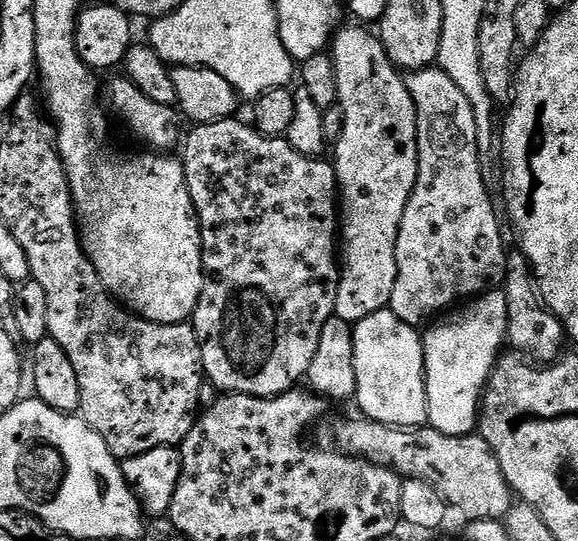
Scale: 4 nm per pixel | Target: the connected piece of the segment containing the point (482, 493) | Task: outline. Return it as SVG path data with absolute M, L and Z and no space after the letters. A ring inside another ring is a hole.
M356 416L352 422L339 418L332 424L330 445L353 458L366 458L369 462L378 462L380 466L389 466L404 479L419 478L422 482L429 483L447 501L448 507L455 509L456 506L467 517L467 520L503 520L511 511L512 488L501 472L501 464L497 464L497 456L478 432L449 436L437 432L429 424L425 426L386 426L380 422L373 422L369 418Z

